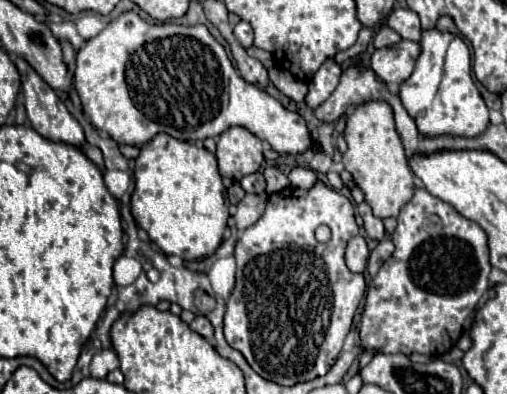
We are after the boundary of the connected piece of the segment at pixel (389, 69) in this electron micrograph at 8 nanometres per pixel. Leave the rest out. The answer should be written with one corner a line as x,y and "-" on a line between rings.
400,40
398,44
376,50
370,58
370,66
382,82
402,84
414,72
418,56
420,56
420,42

